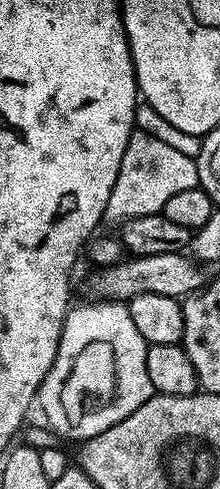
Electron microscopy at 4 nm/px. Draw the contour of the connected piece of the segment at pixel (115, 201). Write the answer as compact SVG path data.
M145 105L135 110L134 121L137 130L124 149L120 173L116 177L116 185L112 185L112 197L108 197L104 216L107 224L121 225L136 217L157 215L164 205L168 205L168 197L198 186L195 157L202 148L202 139L192 133L180 133L176 125L168 125L156 109Z

